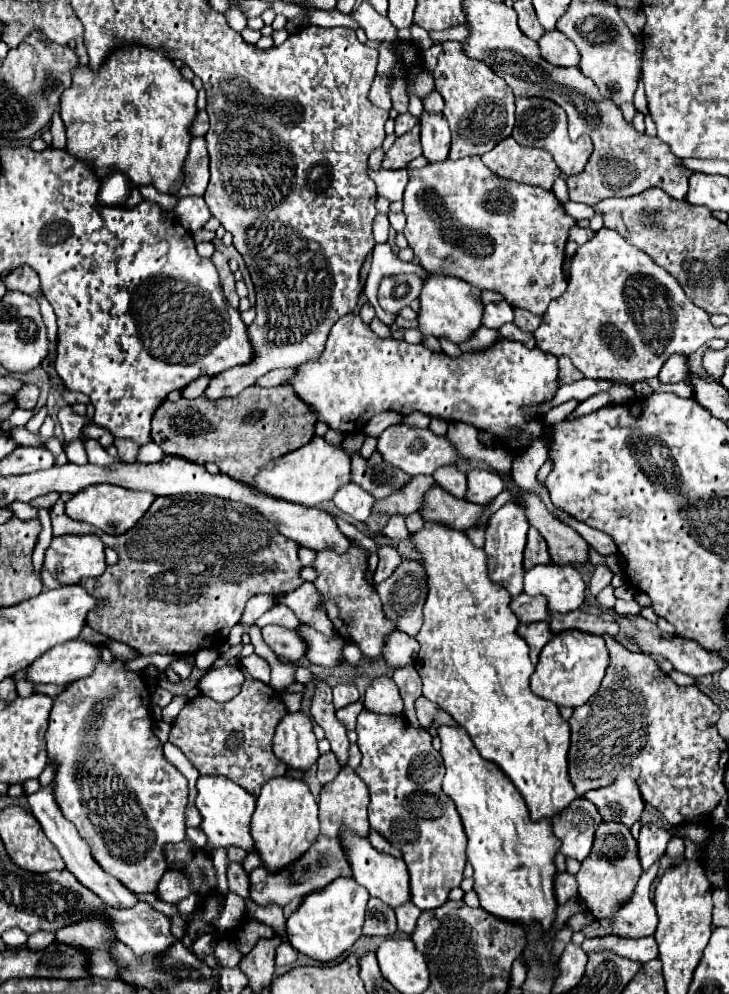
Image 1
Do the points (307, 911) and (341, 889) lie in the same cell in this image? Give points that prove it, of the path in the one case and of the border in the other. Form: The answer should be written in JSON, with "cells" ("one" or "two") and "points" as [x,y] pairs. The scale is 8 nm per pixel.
{"cells":"one","points":[[324,901]]}

